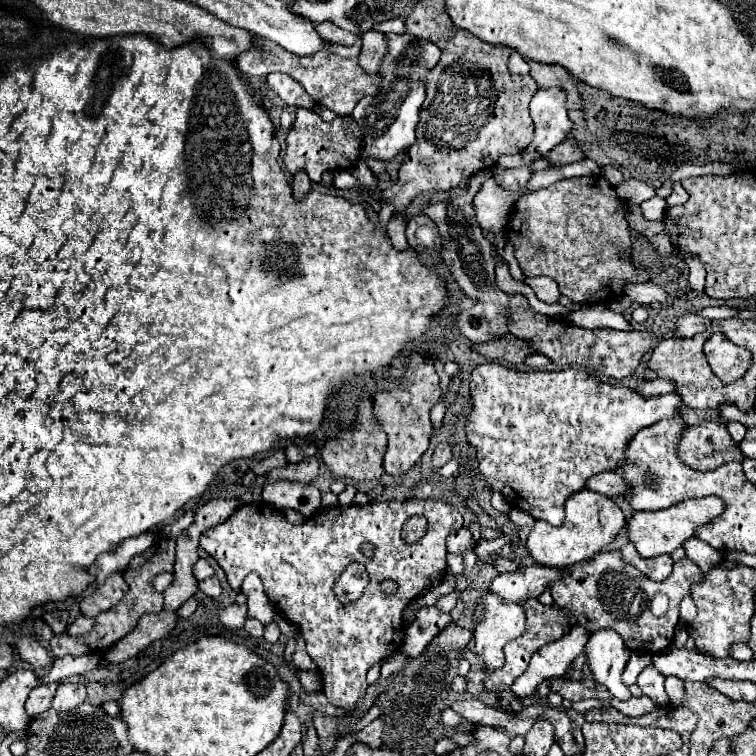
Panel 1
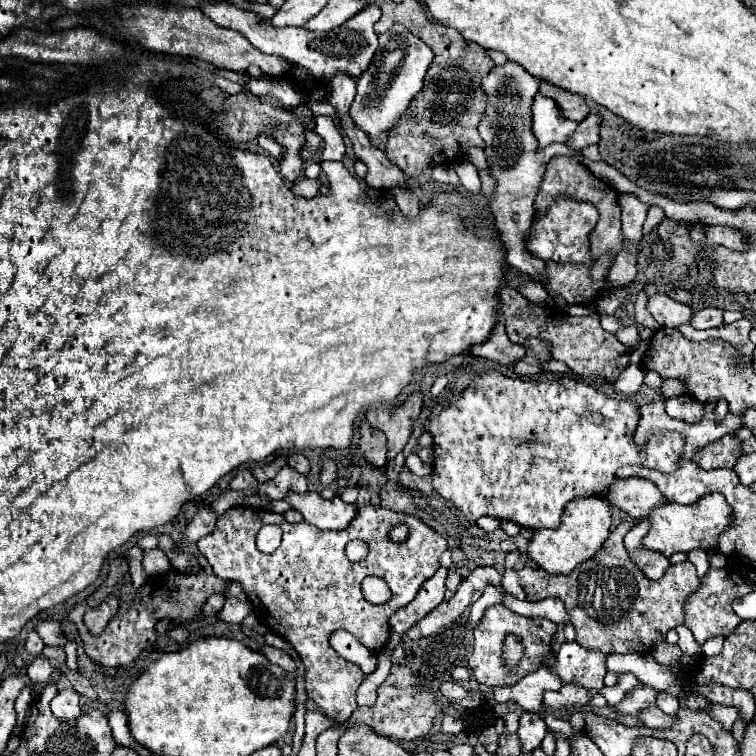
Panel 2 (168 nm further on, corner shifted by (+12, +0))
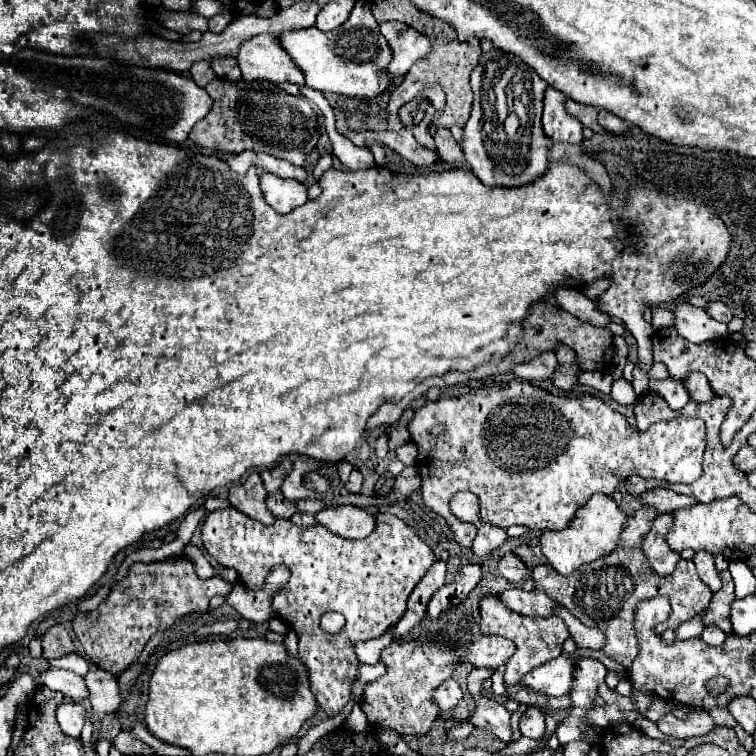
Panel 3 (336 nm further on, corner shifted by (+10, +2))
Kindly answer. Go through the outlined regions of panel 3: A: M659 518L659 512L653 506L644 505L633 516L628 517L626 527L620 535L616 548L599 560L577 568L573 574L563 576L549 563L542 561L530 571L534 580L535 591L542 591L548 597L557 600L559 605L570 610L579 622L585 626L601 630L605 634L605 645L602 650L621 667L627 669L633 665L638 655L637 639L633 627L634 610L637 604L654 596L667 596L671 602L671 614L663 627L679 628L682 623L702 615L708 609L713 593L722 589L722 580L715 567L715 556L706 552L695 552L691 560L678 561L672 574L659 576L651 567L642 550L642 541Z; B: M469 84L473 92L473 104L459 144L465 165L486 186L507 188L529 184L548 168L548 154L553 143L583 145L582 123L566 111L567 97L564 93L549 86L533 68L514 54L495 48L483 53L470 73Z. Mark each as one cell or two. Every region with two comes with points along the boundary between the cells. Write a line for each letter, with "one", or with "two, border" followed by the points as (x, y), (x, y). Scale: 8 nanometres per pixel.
A: two, border (693, 560), (697, 575), (713, 592)
B: two, border (548, 85), (544, 90), (540, 120), (543, 131), (552, 143)

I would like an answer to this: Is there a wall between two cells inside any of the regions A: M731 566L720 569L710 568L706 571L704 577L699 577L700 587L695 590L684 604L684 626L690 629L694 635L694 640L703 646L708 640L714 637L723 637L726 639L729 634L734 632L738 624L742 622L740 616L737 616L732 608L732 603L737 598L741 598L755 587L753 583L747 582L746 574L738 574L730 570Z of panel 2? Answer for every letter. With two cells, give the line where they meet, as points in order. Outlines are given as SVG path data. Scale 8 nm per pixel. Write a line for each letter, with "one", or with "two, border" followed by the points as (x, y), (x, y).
A: one

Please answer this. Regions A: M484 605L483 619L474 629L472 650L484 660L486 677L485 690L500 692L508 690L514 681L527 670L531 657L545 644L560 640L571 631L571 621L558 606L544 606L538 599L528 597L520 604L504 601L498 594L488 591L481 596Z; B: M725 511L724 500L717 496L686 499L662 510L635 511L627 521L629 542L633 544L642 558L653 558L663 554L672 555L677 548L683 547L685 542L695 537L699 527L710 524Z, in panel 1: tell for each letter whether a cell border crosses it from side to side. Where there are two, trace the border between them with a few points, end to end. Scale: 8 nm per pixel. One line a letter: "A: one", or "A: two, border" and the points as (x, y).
A: two, border (519, 604), (525, 616), (523, 632), (504, 646), (503, 665), (499, 668), (487, 670)
B: one

